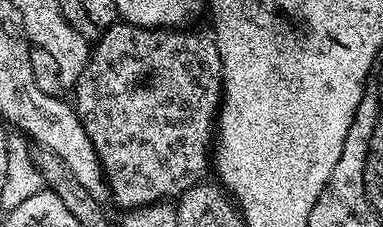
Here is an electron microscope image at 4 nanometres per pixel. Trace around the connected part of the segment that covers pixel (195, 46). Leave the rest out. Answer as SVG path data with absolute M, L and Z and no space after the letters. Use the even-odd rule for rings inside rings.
M119 21L105 28L98 36L98 42L93 44L90 60L80 73L78 82L73 84L73 106L78 112L78 120L88 133L92 145L102 163L102 173L106 176L109 194L125 209L138 209L143 205L154 205L157 199L177 197L189 187L195 186L203 178L202 170L208 167L208 152L212 147L212 128L216 123L218 105L222 102L222 66L220 53L214 44L213 34L206 31L182 31L186 29L155 29L152 27L135 27L133 23Z

